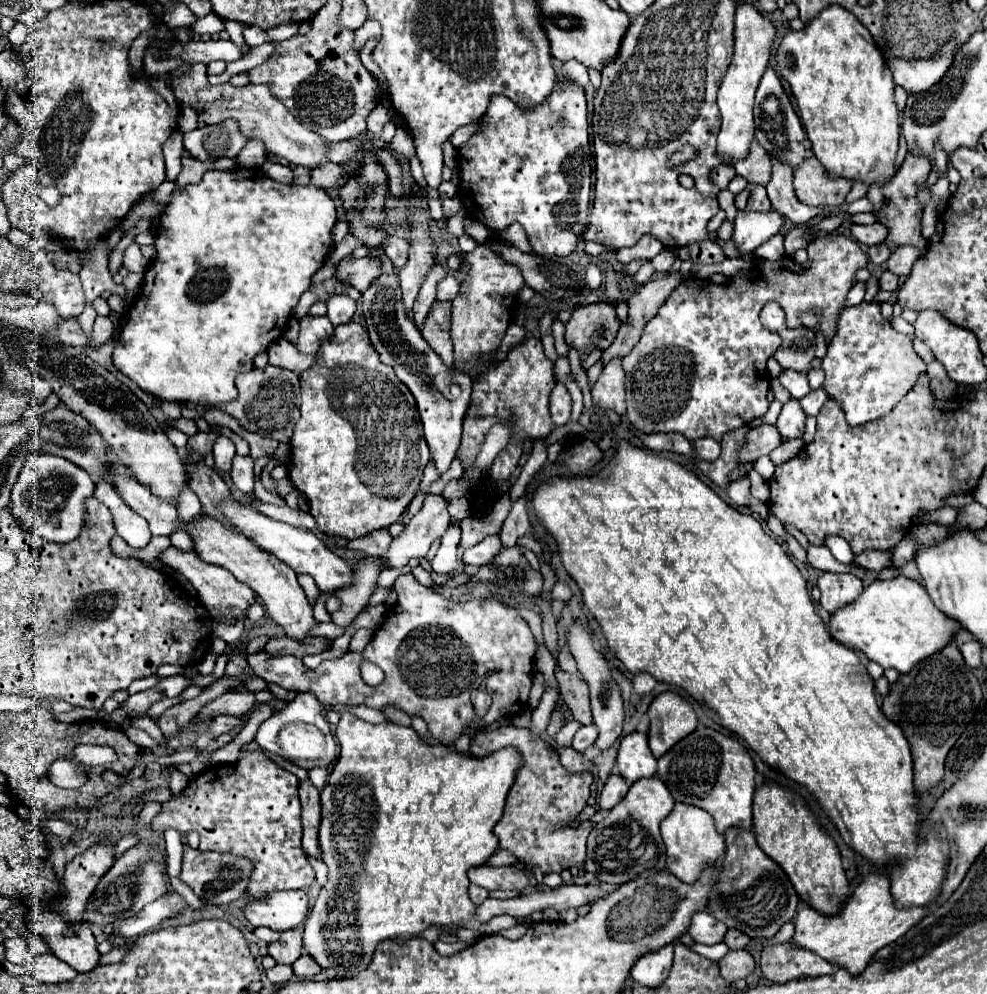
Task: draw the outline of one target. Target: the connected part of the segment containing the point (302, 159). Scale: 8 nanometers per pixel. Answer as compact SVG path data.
M230 83L208 85L206 89L198 91L196 113L200 115L200 121L204 121L204 125L220 125L226 119L234 119L240 127L240 133L246 139L262 141L268 153L286 159L290 165L304 165L316 169L322 161L326 161L324 139L318 133L306 129L302 123L298 123L292 117L292 113L276 99L268 85L254 83L246 87L234 87Z

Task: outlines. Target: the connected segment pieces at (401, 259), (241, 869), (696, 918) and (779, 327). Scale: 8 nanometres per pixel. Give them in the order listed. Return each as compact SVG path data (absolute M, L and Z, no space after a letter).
M392 235L388 245L384 245L384 251L394 261L394 267L401 268L406 263L408 247L410 247L408 240L404 239L404 237L398 237L398 235Z
M186 847L184 849L184 859L182 859L180 879L184 883L188 883L204 903L208 903L208 905L226 905L230 901L240 899L246 893L252 869L254 869L254 865L246 857L234 857L230 853L198 851L198 849Z
M698 911L692 915L690 927L688 927L688 935L696 941L696 943L704 943L704 945L716 945L722 941L722 937L726 935L726 925L722 925L720 921L714 921L714 917L710 917L710 913L706 911Z
M782 317L774 323L766 323L768 329L778 331L782 337L780 349L774 353L774 359L782 365L782 369L794 369L800 373L808 373L814 361L814 333L806 327L800 329L786 329Z

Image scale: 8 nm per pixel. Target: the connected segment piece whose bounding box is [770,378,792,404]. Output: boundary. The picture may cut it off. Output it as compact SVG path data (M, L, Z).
M772 378L770 381L770 386L774 393L775 399L781 403L784 404L792 398L790 393L782 385L780 385L778 378Z

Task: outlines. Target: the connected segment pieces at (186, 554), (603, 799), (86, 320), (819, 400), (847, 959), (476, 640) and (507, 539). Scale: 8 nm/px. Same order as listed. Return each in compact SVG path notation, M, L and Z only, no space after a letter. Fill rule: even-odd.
M170 545L168 549L164 549L164 551L158 555L158 559L160 559L164 565L168 565L170 569L178 571L180 575L184 575L184 577L192 583L192 587L196 589L196 593L198 593L200 601L204 603L204 607L208 609L208 613L210 613L212 617L216 617L218 613L224 615L224 617L220 619L222 623L230 623L230 617L232 617L232 615L230 615L230 609L232 609L232 607L238 607L238 609L246 611L248 605L254 603L254 591L252 591L248 585L240 583L240 581L238 581L230 571L226 571L224 567L218 567L218 565L212 565L212 563L202 561L194 549L190 549L190 551L180 551L180 549L176 549L174 545Z
M610 775L608 781L606 781L606 785L604 785L604 789L602 789L602 793L600 793L600 797L598 797L600 809L610 811L614 805L618 805L618 801L622 801L622 797L626 795L628 787L630 785L626 781L622 781L622 777Z
M86 305L84 313L78 317L78 323L80 323L80 329L90 337L92 333L92 325L94 325L94 319L96 319L96 311L92 305Z
M816 389L816 391L812 391L812 393L808 393L806 397L800 399L800 407L804 409L804 413L806 413L808 417L816 417L826 399L828 399L828 397L822 393L822 389Z
M888 871L884 873L872 873L868 875L854 891L850 899L842 905L842 911L834 917L826 917L816 913L812 907L804 905L796 917L794 917L794 937L792 943L800 949L808 949L822 959L836 963L838 967L844 967L852 977L858 977L872 955L902 937L910 927L914 927L930 907L916 907L916 909L894 909L892 897L890 897L890 881Z
M400 575L394 583L394 591L398 593L398 601L392 607L388 621L376 631L374 639L368 643L364 653L348 651L340 659L334 661L322 661L318 669L308 671L302 663L302 659L292 655L280 655L272 657L264 649L258 653L250 653L246 657L248 667L264 679L266 683L276 683L282 689L288 691L312 691L322 705L366 705L372 709L386 709L396 707L404 711L408 717L422 717L428 725L428 731L434 739L442 743L452 743L460 737L462 729L468 725L468 721L482 721L484 725L496 723L500 717L512 717L520 713L528 703L528 693L532 687L532 675L534 675L534 653L536 653L536 641L528 627L528 623L520 617L520 613L504 605L500 599L466 599L466 601L450 601L444 595L422 587L412 575ZM362 659L368 659L382 667L386 673L386 679L378 687L370 687L360 677L360 663ZM486 679L486 691L492 697L490 711L480 719L474 715L470 693L472 689L478 689L482 681Z
M520 497L510 515L506 517L504 525L502 525L502 531L500 531L500 541L502 541L502 549L506 547L514 547L518 537L526 535L530 531L530 517L528 517L528 511L526 511L526 497Z

